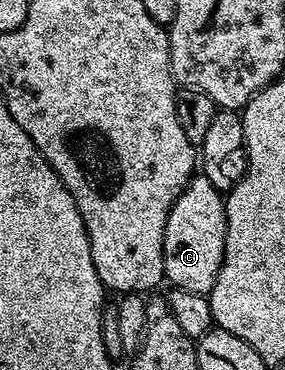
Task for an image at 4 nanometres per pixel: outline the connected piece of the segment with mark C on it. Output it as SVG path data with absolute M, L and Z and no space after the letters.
M203 175L193 176L174 203L164 232L164 276L169 286L209 294L218 279L226 247L226 197Z

